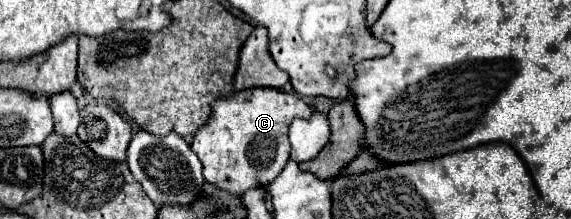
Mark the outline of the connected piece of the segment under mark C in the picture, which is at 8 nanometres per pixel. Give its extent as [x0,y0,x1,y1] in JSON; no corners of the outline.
[191,88,311,194]

